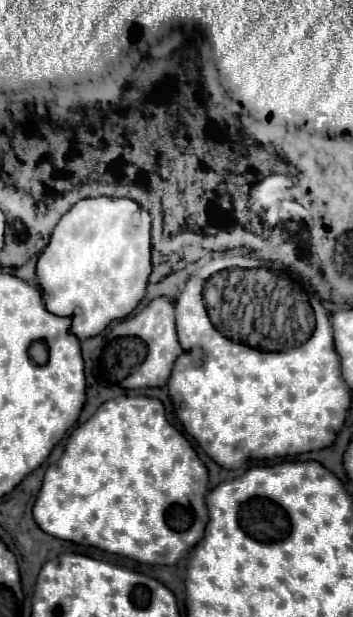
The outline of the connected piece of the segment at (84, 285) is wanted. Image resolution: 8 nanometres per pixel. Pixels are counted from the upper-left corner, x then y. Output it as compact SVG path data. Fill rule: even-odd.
M92 197L78 201L56 225L36 267L46 309L72 317L72 333L84 341L102 333L112 321L130 315L142 301L152 271L150 215L132 199ZM138 209L138 225L130 219Z

